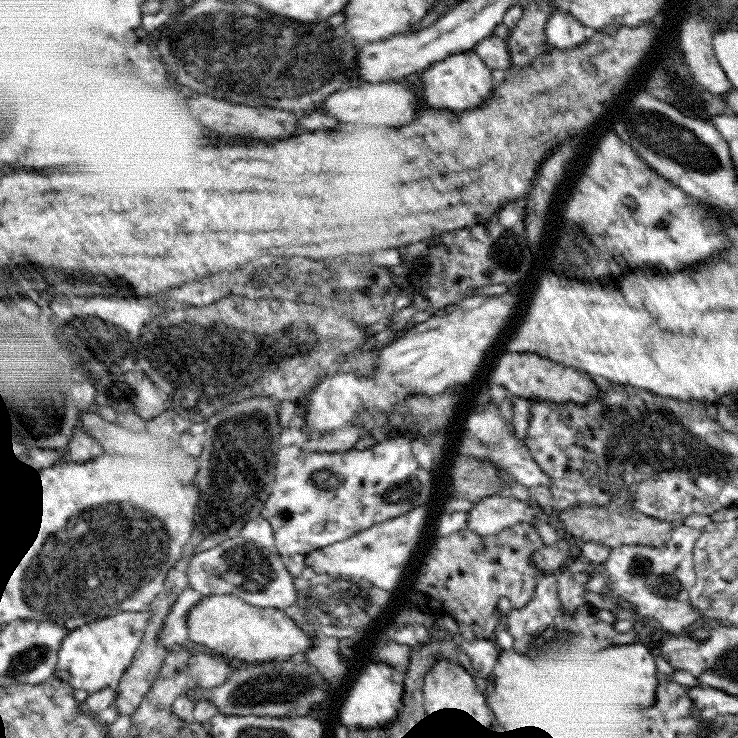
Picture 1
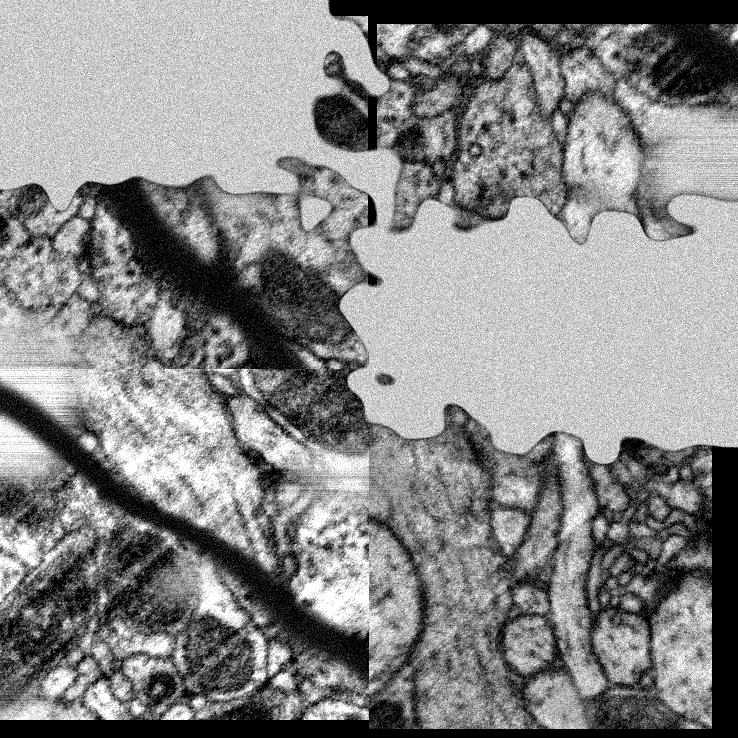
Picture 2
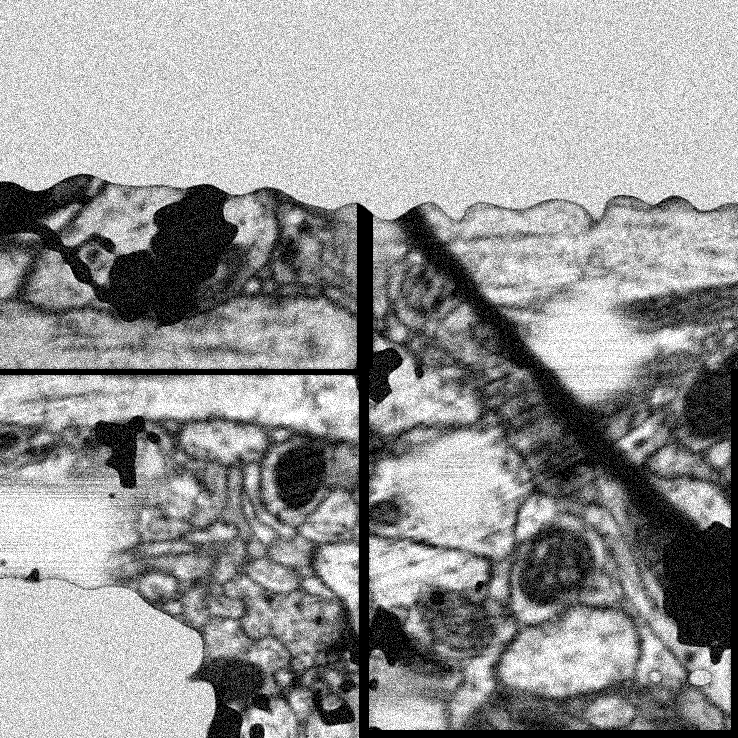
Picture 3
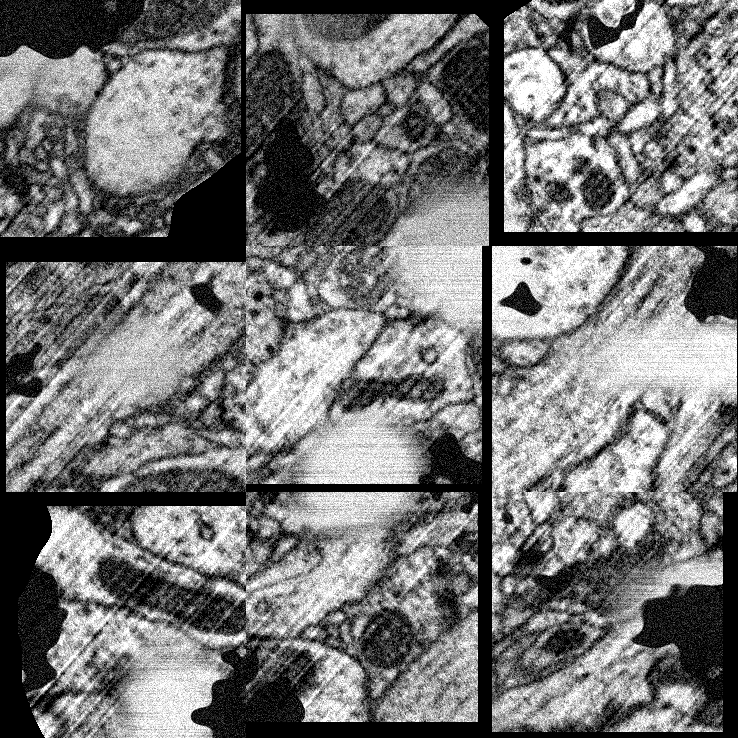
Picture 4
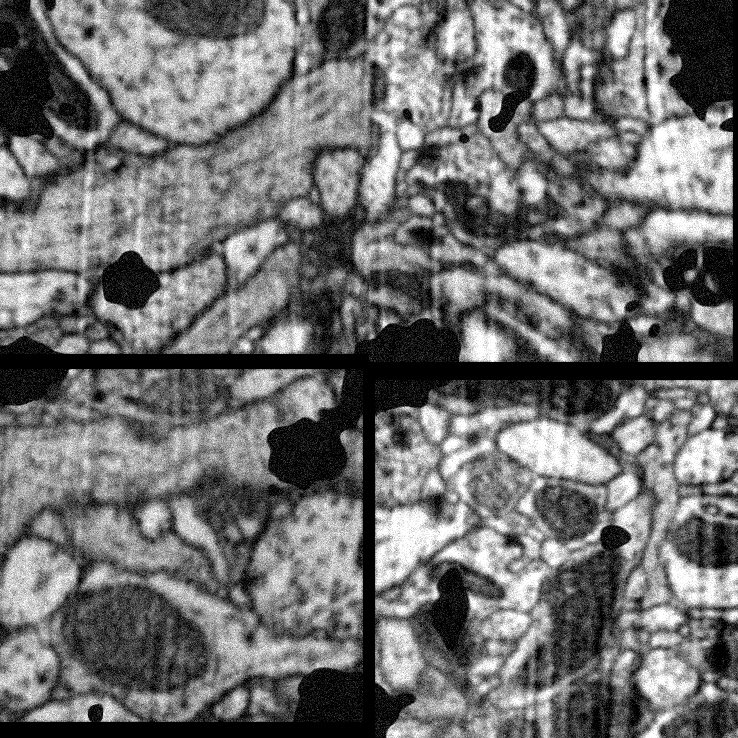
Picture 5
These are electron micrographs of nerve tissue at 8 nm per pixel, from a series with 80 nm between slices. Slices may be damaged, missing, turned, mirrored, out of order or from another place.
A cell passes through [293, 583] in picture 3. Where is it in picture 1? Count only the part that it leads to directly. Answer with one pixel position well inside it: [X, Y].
[492, 515]

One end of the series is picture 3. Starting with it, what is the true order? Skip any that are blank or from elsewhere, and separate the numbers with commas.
3, 1, 2, 4, 5

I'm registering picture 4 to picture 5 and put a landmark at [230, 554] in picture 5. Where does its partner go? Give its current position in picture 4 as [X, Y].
[197, 417]

